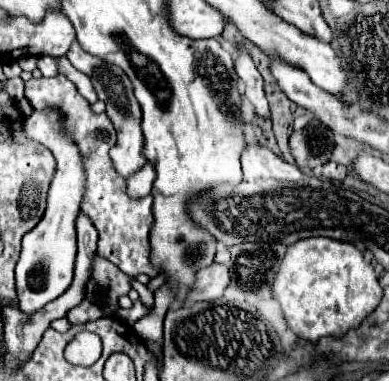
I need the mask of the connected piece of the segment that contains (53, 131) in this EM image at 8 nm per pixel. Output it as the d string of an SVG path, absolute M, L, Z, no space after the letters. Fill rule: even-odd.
M54 106L32 110L24 122L26 132L36 142L42 142L56 158L56 174L48 190L48 206L34 230L22 238L22 252L16 264L16 292L20 310L32 314L44 304L56 300L72 282L76 260L76 218L80 214L82 196L86 190L86 166L72 132L64 124L64 114Z

